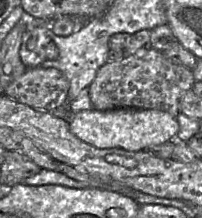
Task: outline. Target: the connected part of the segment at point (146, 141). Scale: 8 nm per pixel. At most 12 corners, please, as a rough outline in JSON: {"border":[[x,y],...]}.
{"border":[[156,109],[85,110],[70,131],[101,149],[174,141],[176,118]]}

